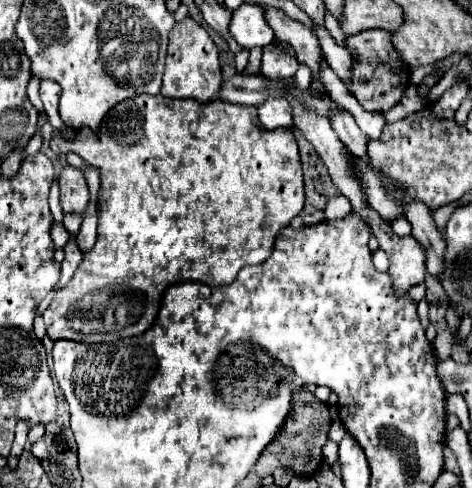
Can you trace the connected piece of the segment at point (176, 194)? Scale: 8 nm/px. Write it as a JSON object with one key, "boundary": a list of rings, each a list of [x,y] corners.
{"boundary":[[[142,94],[136,98],[130,98],[122,104],[116,104],[108,114],[106,120],[102,120],[100,130],[80,130],[74,142],[66,142],[62,138],[54,140],[60,144],[56,152],[76,152],[82,156],[88,164],[98,166],[102,172],[102,188],[98,194],[98,240],[94,248],[84,256],[82,264],[74,272],[72,280],[56,292],[54,300],[44,312],[44,324],[46,332],[52,340],[76,340],[76,342],[86,342],[86,344],[98,344],[106,342],[112,338],[126,338],[126,336],[136,336],[146,332],[160,310],[160,292],[168,288],[168,282],[184,282],[184,280],[196,280],[208,286],[222,286],[222,284],[232,284],[236,274],[240,272],[242,266],[248,264],[260,264],[270,256],[274,250],[274,240],[278,232],[286,226],[290,226],[292,218],[300,214],[304,208],[304,182],[302,182],[302,164],[300,164],[300,154],[298,154],[298,144],[296,138],[290,130],[278,128],[278,130],[266,130],[260,126],[260,120],[256,116],[254,106],[240,106],[240,104],[230,104],[224,100],[214,100],[210,104],[198,104],[196,100],[170,100],[162,94],[150,96]]]}

